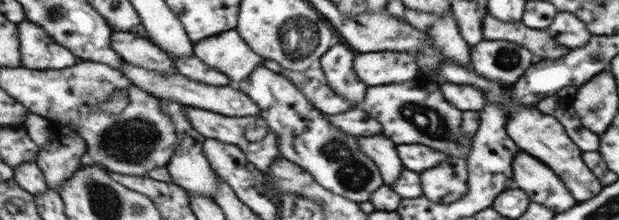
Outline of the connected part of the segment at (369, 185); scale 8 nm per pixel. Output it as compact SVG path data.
M256 66L236 87L245 92L261 109L260 115L279 138L281 157L307 170L326 190L352 200L366 202L384 182L377 164L361 151L357 137L330 124L292 82L276 71Z

